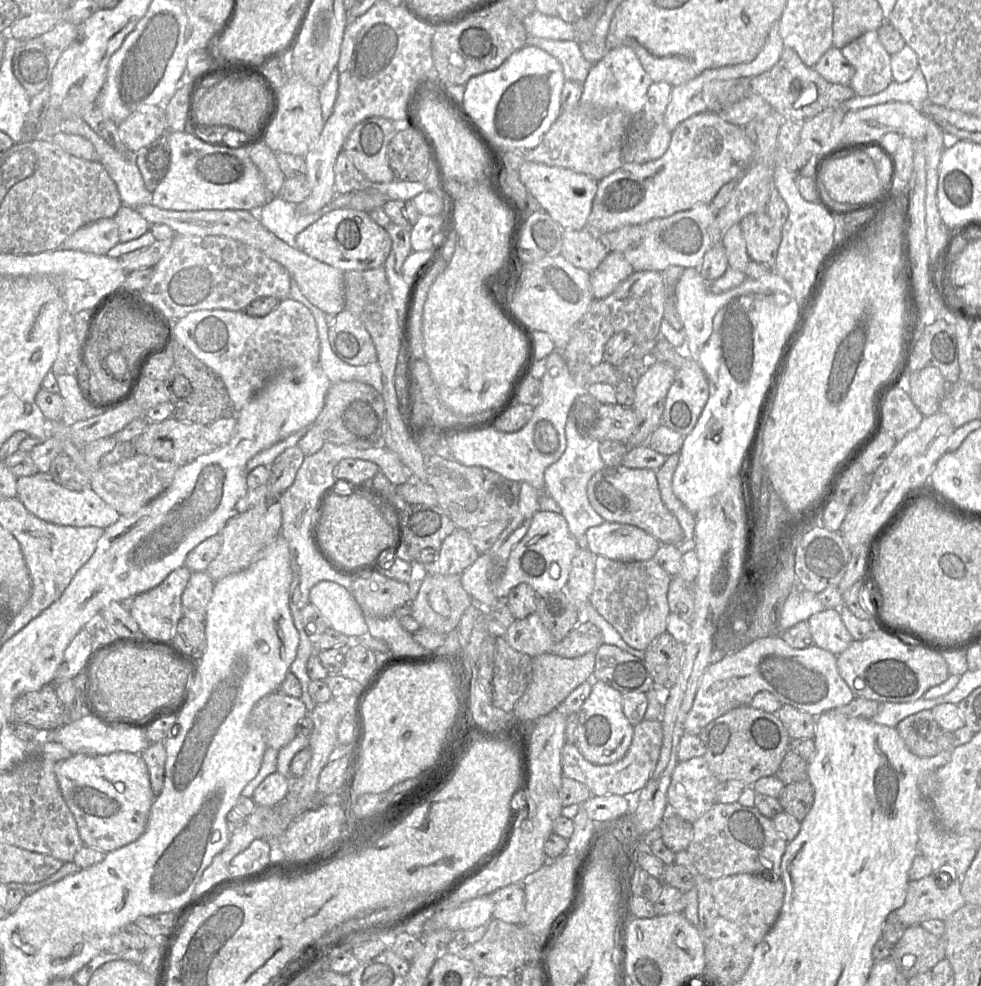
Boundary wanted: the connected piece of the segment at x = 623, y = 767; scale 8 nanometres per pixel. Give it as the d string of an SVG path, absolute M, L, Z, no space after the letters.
M643 719L634 726L631 745L625 756L609 765L595 765L587 761L574 744L565 743L561 754L562 774L586 785L593 796L619 795L635 797L654 772L662 746L663 729L660 720Z

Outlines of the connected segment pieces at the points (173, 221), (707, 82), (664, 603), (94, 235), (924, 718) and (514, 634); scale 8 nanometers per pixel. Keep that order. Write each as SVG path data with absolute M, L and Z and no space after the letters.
M143 205L133 209L150 225L167 225L175 235L221 236L250 246L284 266L291 279L297 283L301 293L323 312L337 315L345 310L344 272L283 242L262 225L256 212L243 210L178 212L163 210L153 205Z
M779 23L770 30L765 45L751 61L742 64L707 69L694 79L672 88L670 103L663 115L667 129L673 132L684 120L700 113L720 113L750 93L751 80L770 70L780 59L784 50Z
M597 556L595 585L590 602L630 647L645 651L655 637L666 632L670 614L668 589L671 579L654 559L621 562Z
M104 218L75 231L64 240L59 249L107 255L108 251L118 243L116 222L113 218Z
M922 710L900 721L895 727L910 752L931 758L940 753L938 736L942 730L931 710Z
M537 613L525 619L516 619L508 628L504 639L514 650L531 658L551 653L556 642Z

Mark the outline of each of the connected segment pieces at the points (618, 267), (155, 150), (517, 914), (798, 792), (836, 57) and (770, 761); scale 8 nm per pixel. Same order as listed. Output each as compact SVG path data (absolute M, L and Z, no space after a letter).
M609 252L597 269L590 273L594 299L609 296L633 272L633 267L622 253Z
M167 132L149 146L134 153L134 164L140 171L145 188L153 192L166 175L170 164Z
M511 884L490 895L494 902L492 917L511 924L524 925L525 892L523 884Z
M808 779L787 784L777 797L783 811L802 822L812 807L814 789Z
M834 46L822 55L813 68L828 82L841 85L850 85L855 73L854 67L843 56L841 50Z
M751 705L736 707L711 721L702 729L699 738L705 747L704 758L712 774L719 781L738 780L746 786L752 786L762 777L775 775L790 749L790 736L776 713L768 713Z

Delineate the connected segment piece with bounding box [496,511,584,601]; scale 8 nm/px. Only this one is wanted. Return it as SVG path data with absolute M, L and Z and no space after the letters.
M550 511L536 512L528 532L510 553L504 576L496 591L498 600L506 601L510 591L521 583L529 584L538 596L565 591L572 560L581 546L584 546L583 543L570 533L562 514Z

